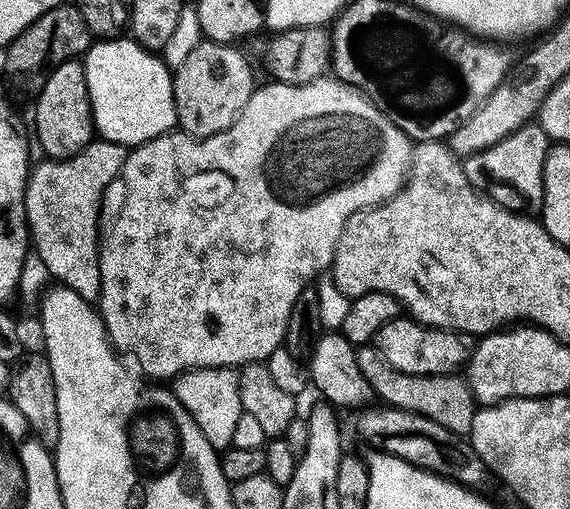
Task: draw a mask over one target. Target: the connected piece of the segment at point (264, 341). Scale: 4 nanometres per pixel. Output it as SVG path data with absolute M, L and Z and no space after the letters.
M337 77L314 79L304 85L269 82L263 87L262 84L255 86L248 105L244 105L238 114L238 120L220 133L197 139L187 131L175 129L133 148L102 198L98 248L100 293L96 310L102 316L106 336L114 350L123 356L131 355L138 362L137 370L151 380L170 381L196 367L241 369L248 363L265 361L277 347L283 346L289 314L300 291L313 284L333 264L336 245L348 217L386 202L402 190L408 178L410 158L414 155L412 141L396 129L394 122L367 95Z

